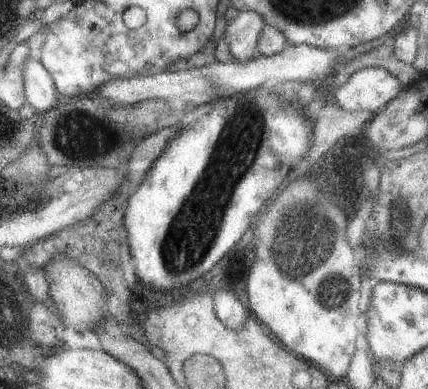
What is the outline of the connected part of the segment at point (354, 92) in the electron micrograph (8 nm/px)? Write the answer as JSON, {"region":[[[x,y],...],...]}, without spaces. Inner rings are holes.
{"region":[[[361,68],[332,90],[332,98],[342,110],[366,111],[372,116],[403,90],[395,76],[383,68]]]}

